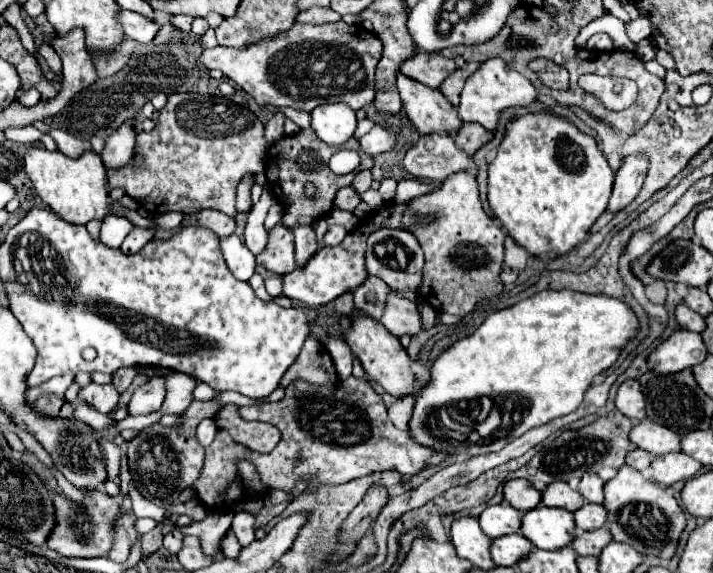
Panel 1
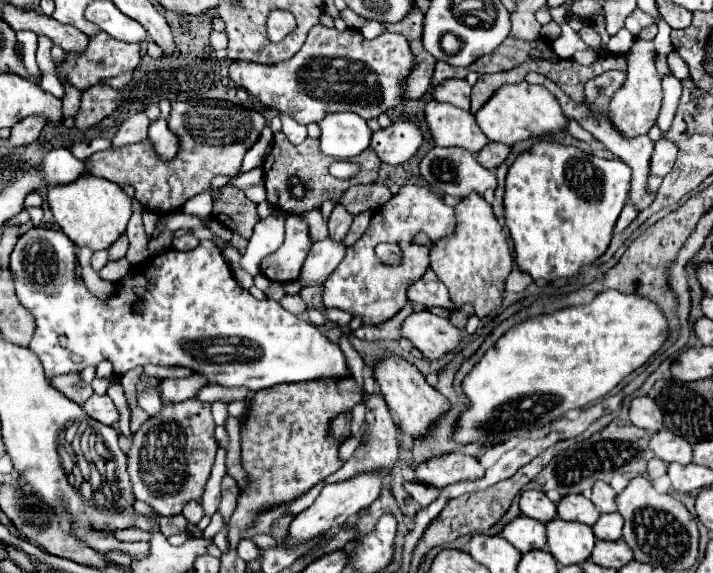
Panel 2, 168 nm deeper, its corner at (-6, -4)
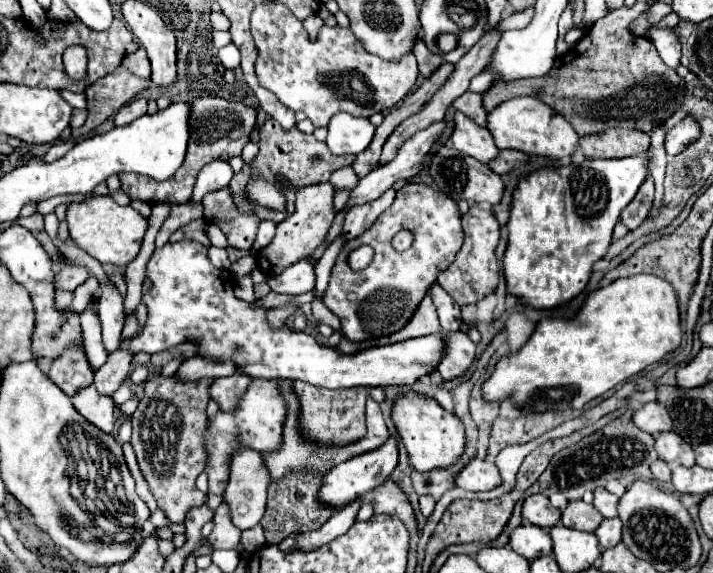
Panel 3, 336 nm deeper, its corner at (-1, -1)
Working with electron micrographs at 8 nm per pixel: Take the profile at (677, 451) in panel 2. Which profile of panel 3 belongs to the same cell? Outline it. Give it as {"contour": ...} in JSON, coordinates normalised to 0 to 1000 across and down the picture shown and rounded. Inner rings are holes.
{"contour":[[[942,752],[920,759],[920,777],[917,780],[920,780],[923,798],[934,808],[948,808],[948,812],[959,812],[959,815],[976,812],[971,780]]]}

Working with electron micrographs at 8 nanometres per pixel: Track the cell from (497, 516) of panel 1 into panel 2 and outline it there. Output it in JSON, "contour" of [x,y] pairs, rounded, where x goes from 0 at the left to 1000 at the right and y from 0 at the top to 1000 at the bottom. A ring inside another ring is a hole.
{"contour":[[[734,897],[708,914],[703,935],[734,967],[750,956],[764,956],[764,918]]]}

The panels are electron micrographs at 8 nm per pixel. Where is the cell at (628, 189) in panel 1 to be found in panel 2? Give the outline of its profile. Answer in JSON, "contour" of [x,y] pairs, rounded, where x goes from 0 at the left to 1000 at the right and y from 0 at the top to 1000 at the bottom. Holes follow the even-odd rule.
{"contour":[[[921,244],[919,248],[919,258],[916,258],[916,272],[913,272],[913,286],[910,286],[910,297],[913,297],[913,307],[933,307],[941,293],[944,293],[944,283],[950,276],[950,255],[938,244]]]}

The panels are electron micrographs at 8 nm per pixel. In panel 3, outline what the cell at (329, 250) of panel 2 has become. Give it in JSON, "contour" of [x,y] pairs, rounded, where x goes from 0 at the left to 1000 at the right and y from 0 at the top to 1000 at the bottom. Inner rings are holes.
{"contour":[[[432,452],[376,487],[379,504],[398,515],[424,515],[429,508],[440,508],[440,494],[443,494],[443,476],[440,476],[440,462]]]}

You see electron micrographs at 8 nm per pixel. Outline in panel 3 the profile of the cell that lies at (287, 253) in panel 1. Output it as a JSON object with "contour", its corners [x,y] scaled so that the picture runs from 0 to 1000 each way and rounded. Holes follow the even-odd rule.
{"contour":[[[446,319],[446,323],[435,323],[426,326],[415,337],[415,368],[412,375],[407,375],[401,386],[396,386],[387,396],[387,410],[381,417],[379,428],[373,428],[362,445],[359,445],[359,459],[362,469],[373,480],[373,483],[384,483],[393,480],[404,462],[412,462],[415,455],[424,455],[426,449],[435,449],[438,438],[452,428],[466,382],[471,375],[468,368],[468,337],[471,330],[466,326],[466,319]]]}

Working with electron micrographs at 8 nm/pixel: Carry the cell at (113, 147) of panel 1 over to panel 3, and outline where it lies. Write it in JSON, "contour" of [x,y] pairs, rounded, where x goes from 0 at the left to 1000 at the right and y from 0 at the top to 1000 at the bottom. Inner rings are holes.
{"contour":[[[194,173],[194,176],[185,176],[185,180],[174,183],[174,187],[163,197],[163,218],[180,218],[180,215],[185,215],[188,208],[205,201],[205,183],[208,183],[205,173]]]}

